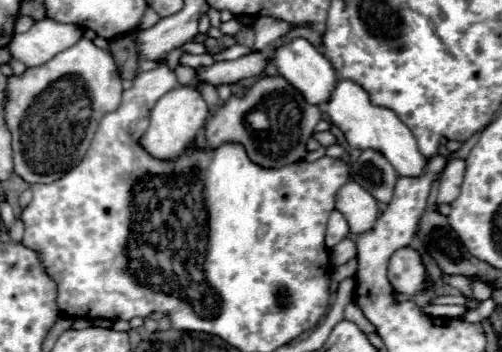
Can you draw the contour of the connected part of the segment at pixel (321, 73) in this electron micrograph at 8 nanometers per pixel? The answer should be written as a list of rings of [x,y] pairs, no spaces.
[[[299,38],[299,40],[293,40],[291,44],[287,46],[279,46],[275,50],[275,56],[273,56],[273,64],[277,66],[279,74],[293,86],[297,88],[303,98],[313,104],[313,106],[323,106],[331,100],[333,96],[333,90],[335,90],[335,84],[337,84],[337,72],[333,70],[331,62],[315,48],[311,46],[307,40]]]

